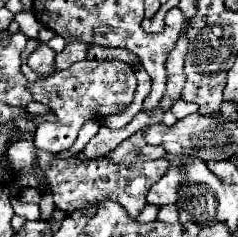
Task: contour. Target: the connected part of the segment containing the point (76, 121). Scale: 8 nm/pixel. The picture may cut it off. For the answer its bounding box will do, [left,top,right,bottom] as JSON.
[27,44,137,152]

